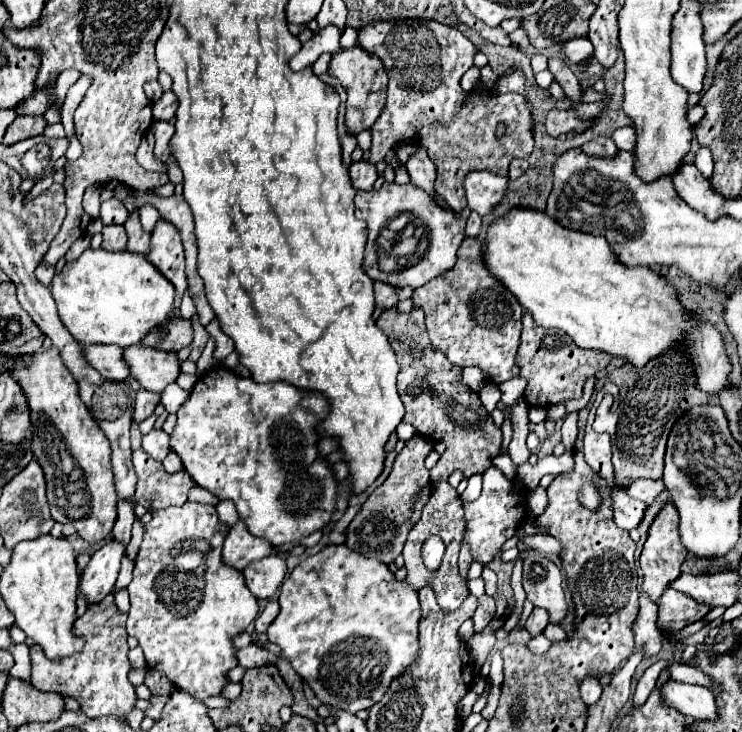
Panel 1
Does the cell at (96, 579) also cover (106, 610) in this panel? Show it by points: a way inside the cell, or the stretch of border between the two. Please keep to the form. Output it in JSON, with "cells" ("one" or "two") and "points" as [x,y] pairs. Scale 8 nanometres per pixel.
{"cells":"two","points":[[88,605],[100,603],[104,598],[107,598],[110,594],[114,594]]}

